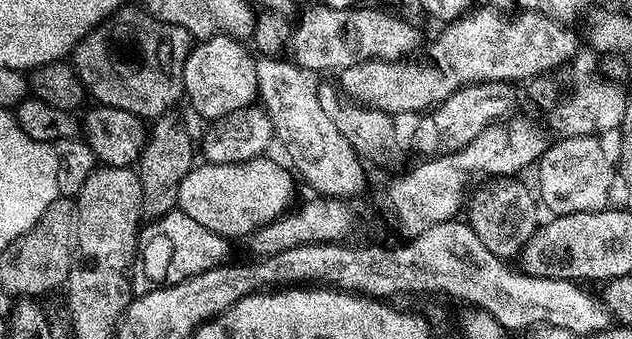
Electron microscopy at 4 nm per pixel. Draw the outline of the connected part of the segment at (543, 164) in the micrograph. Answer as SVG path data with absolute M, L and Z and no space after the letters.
M564 136L555 139L543 150L538 159L537 195L540 204L554 216L600 212L611 203L610 187L616 184L616 172L612 167L612 156L602 149L598 136Z

